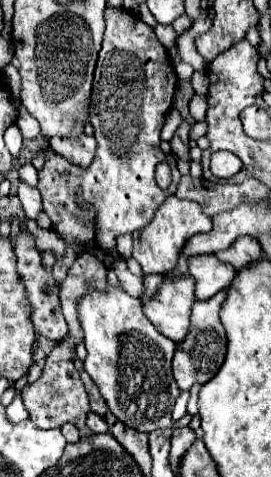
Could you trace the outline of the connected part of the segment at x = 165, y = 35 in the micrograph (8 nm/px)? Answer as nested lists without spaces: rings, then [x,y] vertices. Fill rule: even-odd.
[[[157,24],[155,28],[153,28],[153,32],[157,34],[157,38],[159,38],[159,42],[165,46],[165,48],[169,48],[173,42],[175,42],[175,30],[173,30],[173,26],[161,26],[161,24]]]

